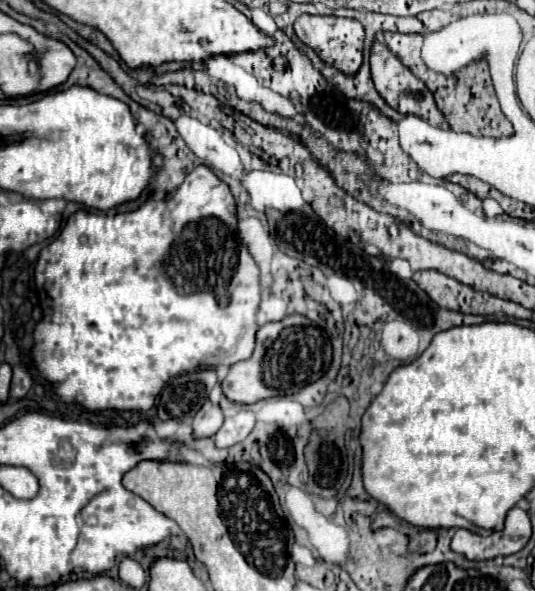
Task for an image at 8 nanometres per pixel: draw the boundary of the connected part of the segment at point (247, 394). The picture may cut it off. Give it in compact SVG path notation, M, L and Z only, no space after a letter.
M288 315L282 321L266 323L256 333L256 349L250 359L230 367L222 381L222 393L234 403L256 403L276 395L298 393L304 385L318 381L330 367L332 345L324 329L304 315Z

